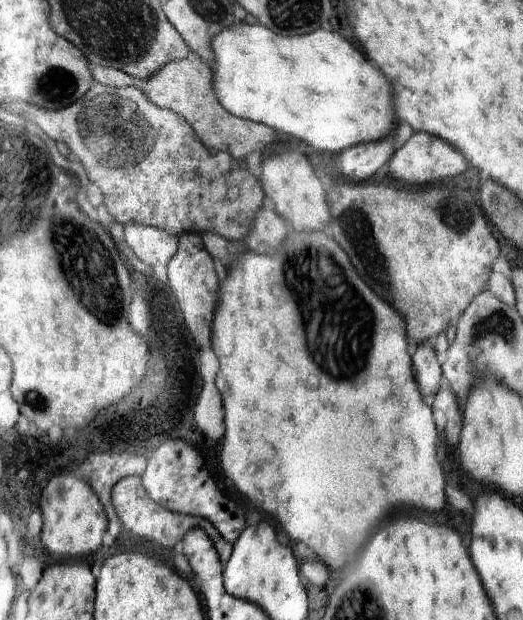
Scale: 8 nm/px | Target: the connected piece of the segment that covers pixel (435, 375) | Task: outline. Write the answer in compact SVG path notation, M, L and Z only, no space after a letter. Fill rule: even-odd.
M433 342L417 344L412 366L423 396L434 396L444 382L444 374L434 351Z

